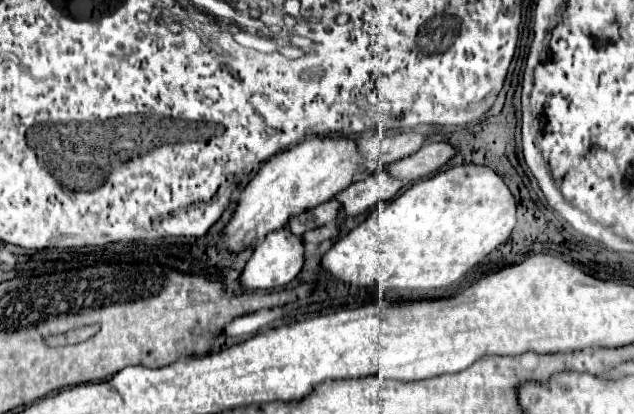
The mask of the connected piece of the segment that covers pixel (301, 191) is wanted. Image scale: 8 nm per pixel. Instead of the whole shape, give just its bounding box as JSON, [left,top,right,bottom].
[218,137,364,253]

